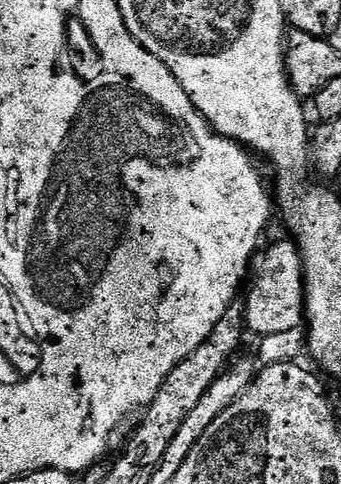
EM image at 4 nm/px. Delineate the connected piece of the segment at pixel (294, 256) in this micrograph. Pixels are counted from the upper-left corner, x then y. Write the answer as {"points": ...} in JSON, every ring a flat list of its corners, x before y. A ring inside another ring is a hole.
{"points":[[285,240,278,241,267,249,265,246,252,261,250,294,246,297,246,325,262,337,290,333,304,321,306,295,302,276,302,255,293,240]]}

